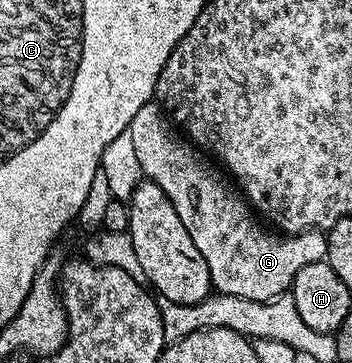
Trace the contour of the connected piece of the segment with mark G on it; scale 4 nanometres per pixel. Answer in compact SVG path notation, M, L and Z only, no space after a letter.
M150 101L143 105L143 109L131 117L128 130L142 176L159 185L175 205L183 229L191 233L195 249L199 249L203 261L207 261L209 282L216 294L247 297L251 301L277 299L292 288L295 273L299 273L303 265L320 263L328 256L326 232L278 233L266 226L244 194L174 126L160 103Z

